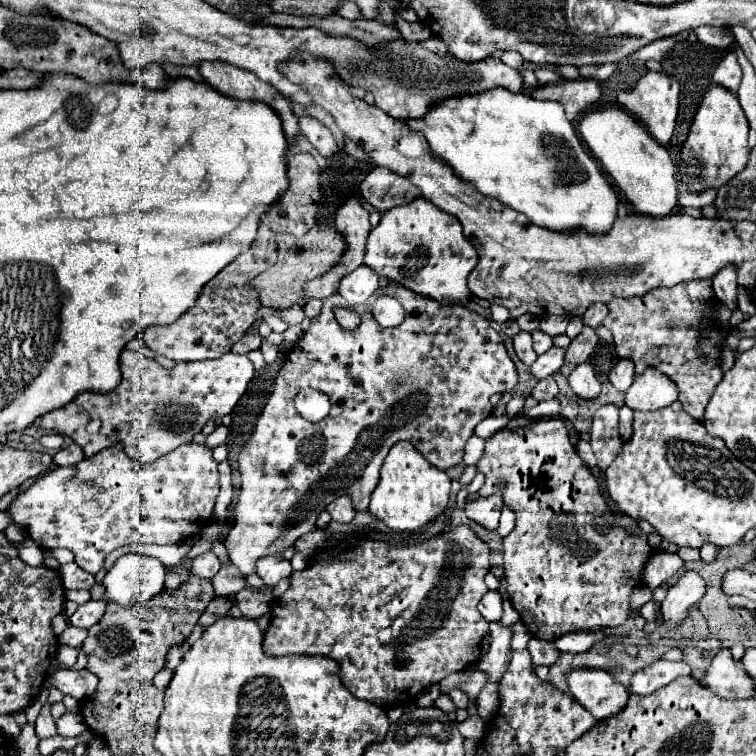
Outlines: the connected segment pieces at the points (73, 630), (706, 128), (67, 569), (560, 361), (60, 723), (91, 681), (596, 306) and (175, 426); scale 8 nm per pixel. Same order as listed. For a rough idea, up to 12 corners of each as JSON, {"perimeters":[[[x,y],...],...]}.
{"perimeters":[[[66,627],[60,635],[62,643],[74,649],[86,639],[86,631],[78,627]],[[710,87],[680,149],[690,193],[718,189],[748,161],[734,93]],[[76,563],[60,567],[66,589],[92,589],[96,579]],[[552,347],[528,367],[534,379],[564,365],[564,349]],[[66,713],[56,721],[58,735],[80,735],[88,729],[80,713]],[[58,669],[46,679],[64,695],[84,699],[98,679],[86,669]],[[592,303],[582,323],[596,329],[606,315],[604,303]],[[124,349],[122,383],[38,427],[86,457],[118,441],[152,463],[228,415],[250,359],[176,363]]]}

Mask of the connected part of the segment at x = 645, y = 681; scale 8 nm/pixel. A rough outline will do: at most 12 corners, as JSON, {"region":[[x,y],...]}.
{"region":[[658,661],[630,677],[630,693],[650,695],[690,675],[686,663]]}

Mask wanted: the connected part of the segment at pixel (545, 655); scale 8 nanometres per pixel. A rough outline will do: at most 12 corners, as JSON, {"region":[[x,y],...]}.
{"region":[[532,637],[532,665],[554,665],[560,651],[552,641]]}

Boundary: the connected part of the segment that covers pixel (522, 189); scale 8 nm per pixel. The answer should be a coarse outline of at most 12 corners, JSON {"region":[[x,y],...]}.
{"region":[[496,87],[406,123],[482,195],[604,235],[618,197],[560,103]]}

